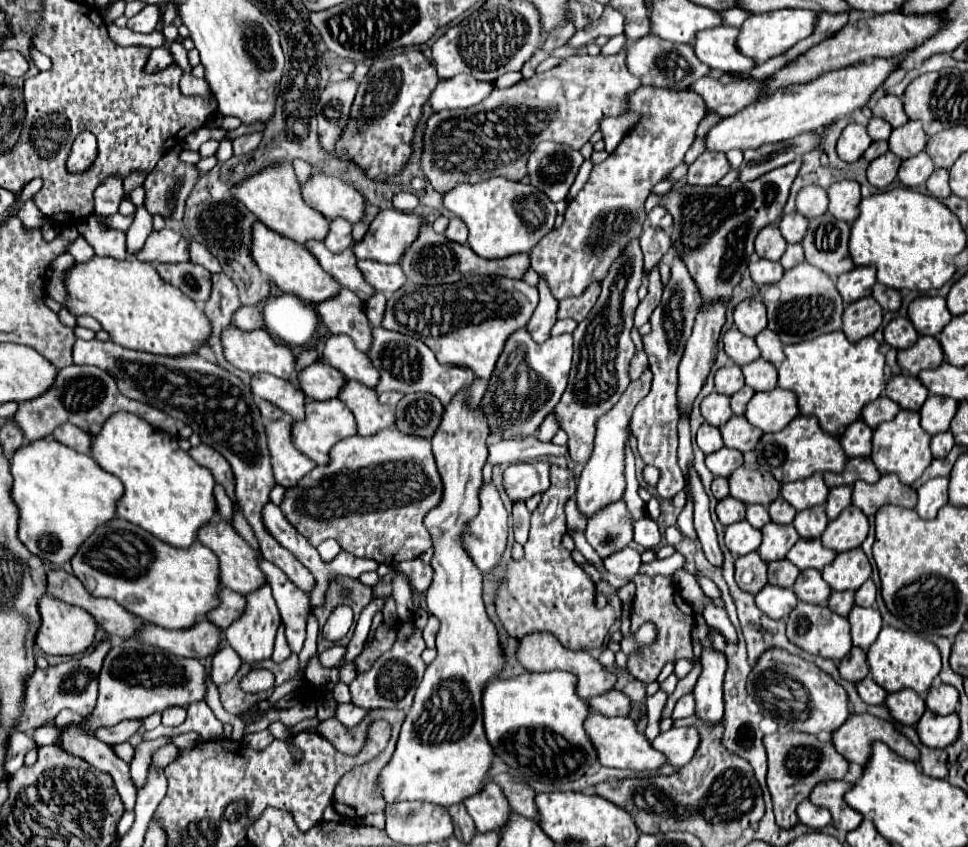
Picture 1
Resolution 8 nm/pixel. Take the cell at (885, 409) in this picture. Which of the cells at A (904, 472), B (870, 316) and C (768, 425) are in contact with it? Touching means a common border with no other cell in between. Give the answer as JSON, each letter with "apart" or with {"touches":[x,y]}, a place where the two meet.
{"A":{"touches":[887,421]},"B":"apart","C":"apart"}

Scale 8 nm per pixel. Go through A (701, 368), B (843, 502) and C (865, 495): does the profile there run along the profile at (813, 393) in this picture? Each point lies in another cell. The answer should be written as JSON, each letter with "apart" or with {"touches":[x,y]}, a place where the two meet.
{"A":"apart","B":"apart","C":"apart"}

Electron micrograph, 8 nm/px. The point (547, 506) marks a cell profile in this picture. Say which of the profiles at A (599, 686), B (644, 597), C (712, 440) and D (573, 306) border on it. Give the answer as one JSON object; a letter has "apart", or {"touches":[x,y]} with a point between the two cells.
{"A":{"touches":[556,638]},"B":"apart","C":"apart","D":"apart"}

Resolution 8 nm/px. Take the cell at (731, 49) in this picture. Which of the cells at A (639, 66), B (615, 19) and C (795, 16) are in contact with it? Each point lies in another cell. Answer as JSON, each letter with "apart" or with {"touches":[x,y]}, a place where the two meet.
{"A":{"touches":[700,59]},"B":"apart","C":{"touches":[740,49]}}

